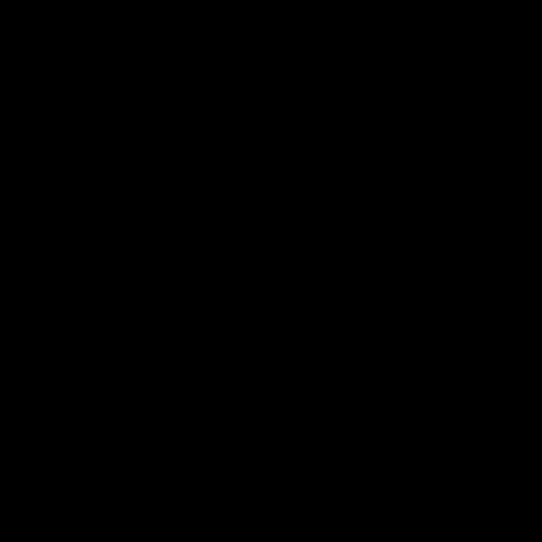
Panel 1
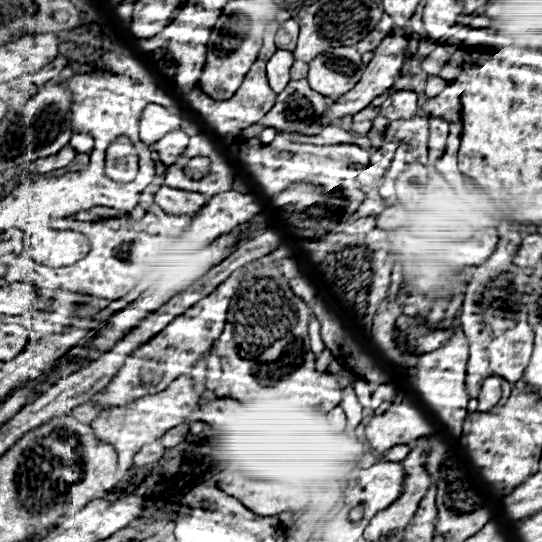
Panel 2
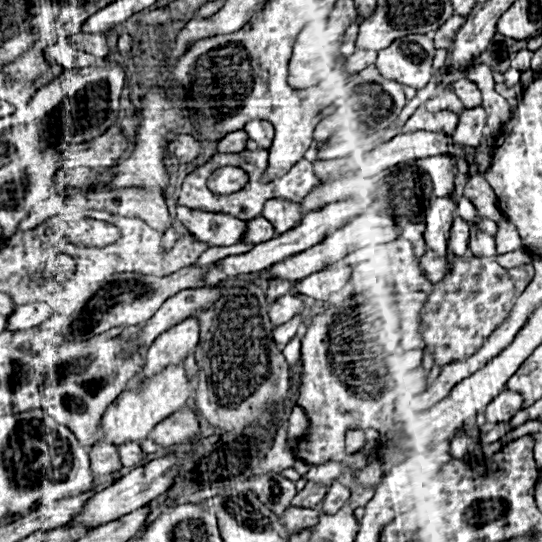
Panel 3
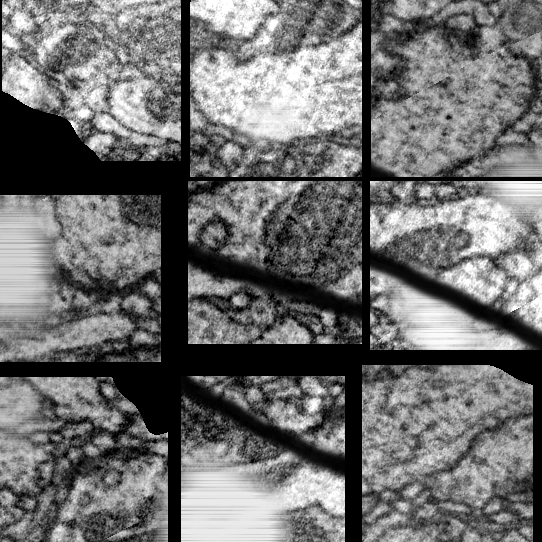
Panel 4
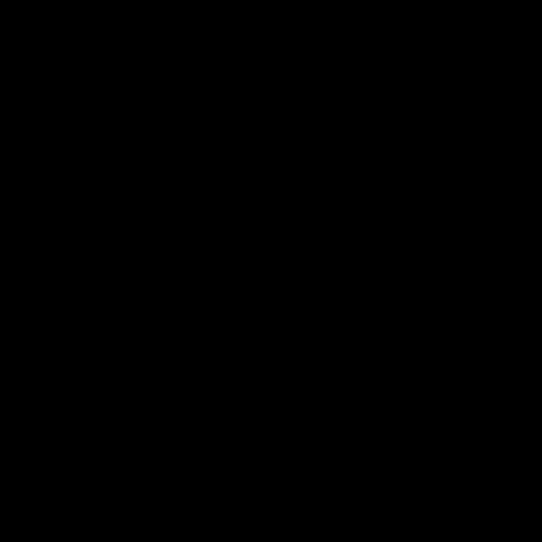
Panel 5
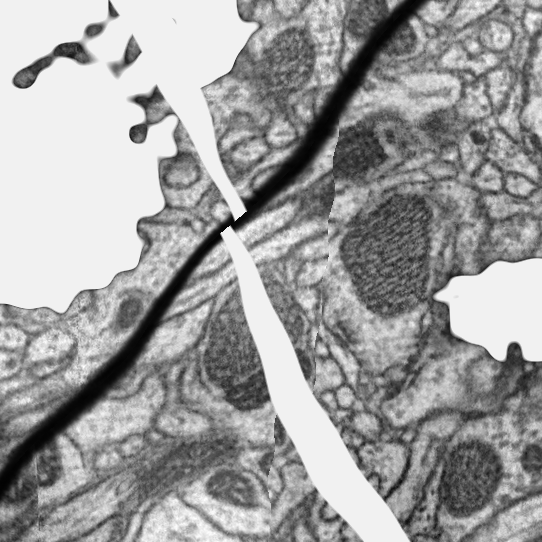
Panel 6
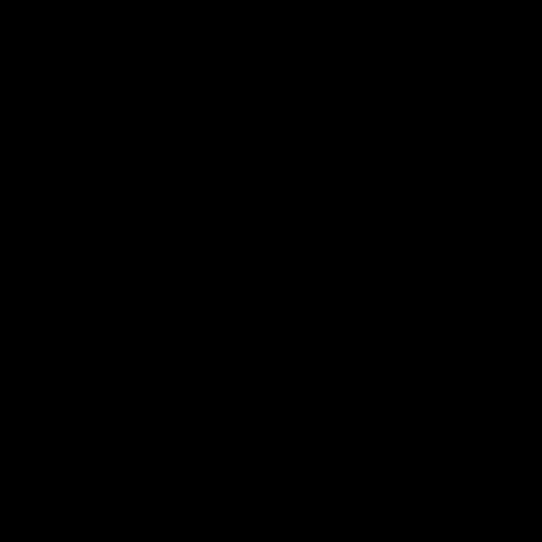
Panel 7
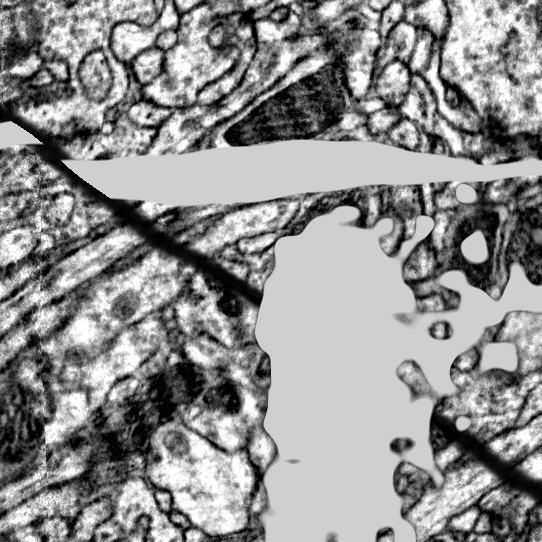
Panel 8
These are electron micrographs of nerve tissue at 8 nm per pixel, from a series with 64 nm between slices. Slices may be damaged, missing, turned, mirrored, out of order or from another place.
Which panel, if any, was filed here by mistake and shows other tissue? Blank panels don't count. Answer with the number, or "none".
4

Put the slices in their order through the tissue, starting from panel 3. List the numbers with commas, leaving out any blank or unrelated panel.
3, 6, 2, 8

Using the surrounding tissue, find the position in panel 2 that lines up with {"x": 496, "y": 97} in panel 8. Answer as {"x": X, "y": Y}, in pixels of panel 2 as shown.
{"x": 514, "y": 188}

